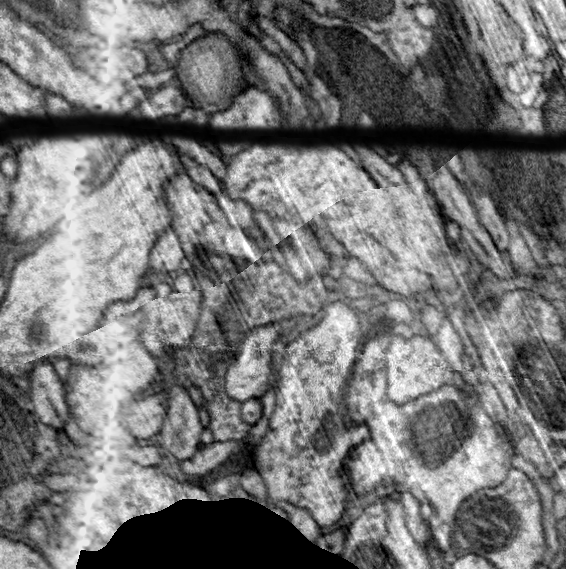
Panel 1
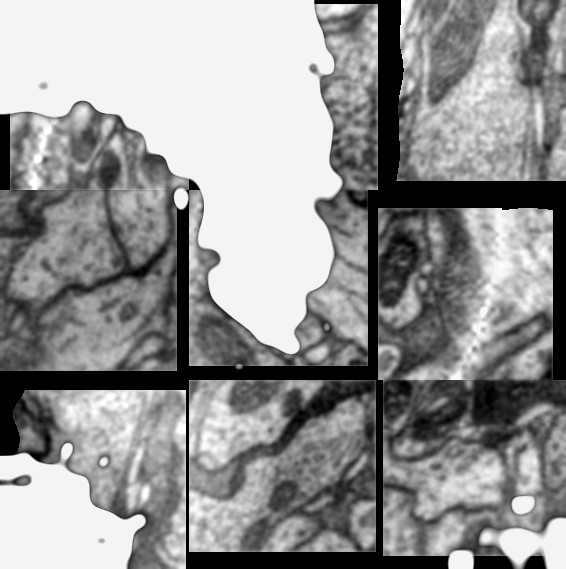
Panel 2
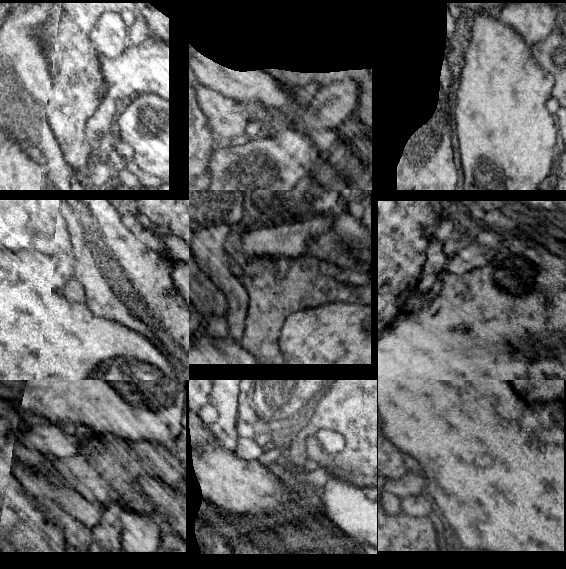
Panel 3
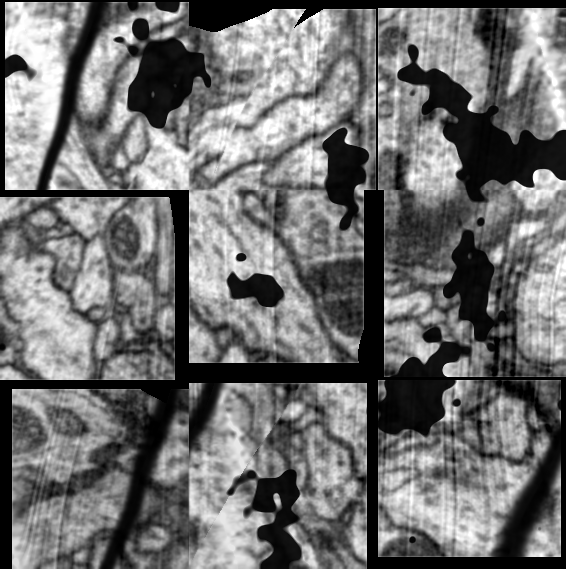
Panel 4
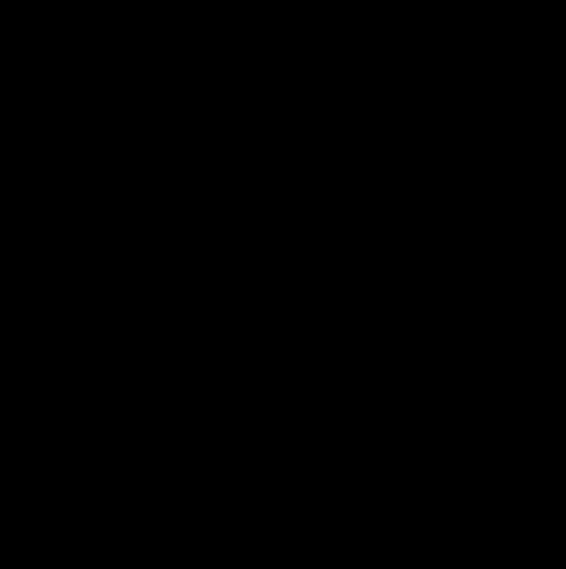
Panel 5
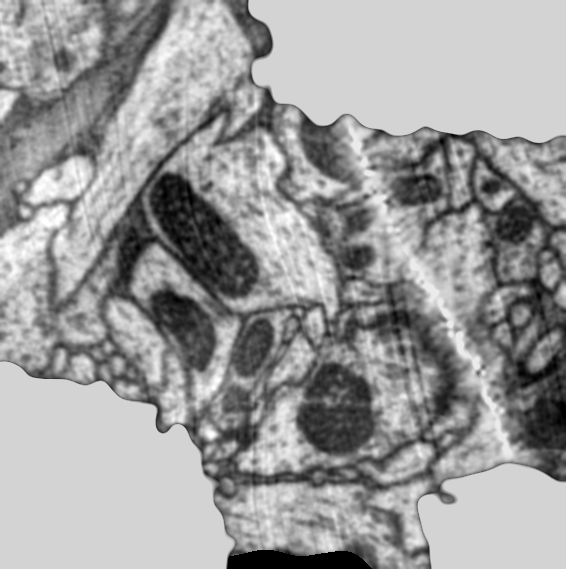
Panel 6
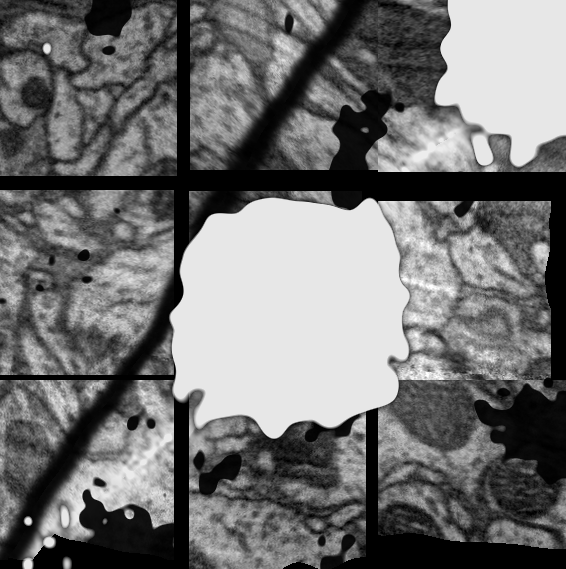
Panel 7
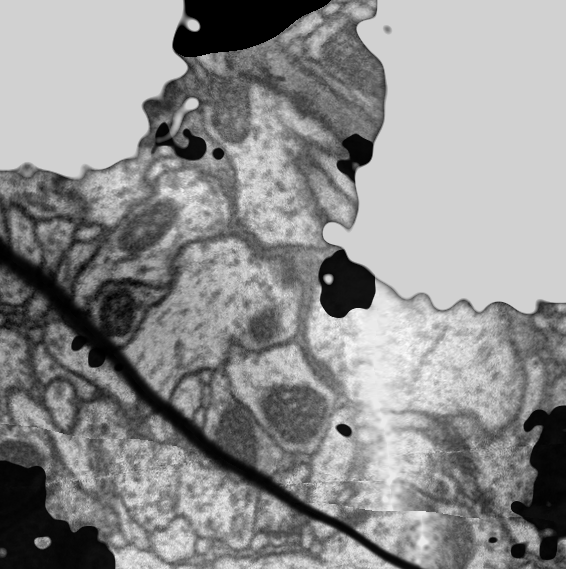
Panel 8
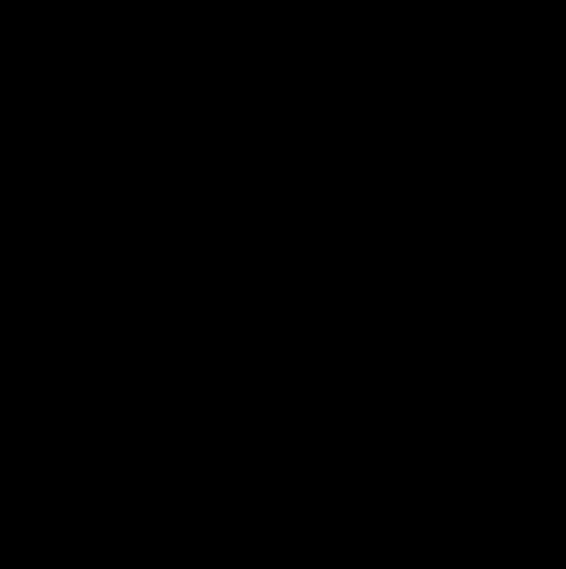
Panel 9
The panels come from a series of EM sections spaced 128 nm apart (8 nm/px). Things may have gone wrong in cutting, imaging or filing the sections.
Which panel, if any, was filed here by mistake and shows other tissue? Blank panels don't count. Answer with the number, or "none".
3

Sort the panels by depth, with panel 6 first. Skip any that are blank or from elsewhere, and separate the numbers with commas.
6, 8, 7, 1, 4, 2

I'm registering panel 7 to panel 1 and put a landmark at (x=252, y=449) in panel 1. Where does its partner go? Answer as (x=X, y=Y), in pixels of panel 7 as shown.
(x=245, y=451)

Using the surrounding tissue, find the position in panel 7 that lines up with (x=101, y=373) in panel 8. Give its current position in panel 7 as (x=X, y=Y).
(x=101, y=288)

